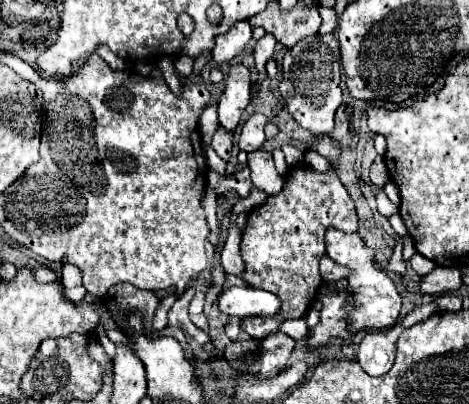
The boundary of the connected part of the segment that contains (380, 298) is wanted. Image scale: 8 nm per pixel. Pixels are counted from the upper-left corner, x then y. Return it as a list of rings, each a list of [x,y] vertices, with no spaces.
[[[328,229],[326,233],[326,251],[332,261],[338,265],[350,267],[354,273],[348,277],[348,287],[350,293],[328,293],[326,287],[322,287],[318,299],[322,301],[322,311],[320,311],[320,323],[314,325],[308,333],[308,351],[318,351],[320,347],[328,345],[330,339],[348,339],[362,327],[392,327],[400,315],[402,299],[400,293],[396,291],[392,279],[378,271],[374,267],[374,251],[364,245],[364,241],[358,237],[358,233],[342,233],[338,229]]]

